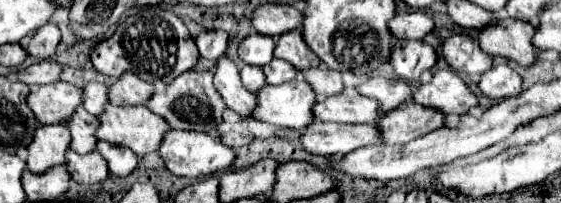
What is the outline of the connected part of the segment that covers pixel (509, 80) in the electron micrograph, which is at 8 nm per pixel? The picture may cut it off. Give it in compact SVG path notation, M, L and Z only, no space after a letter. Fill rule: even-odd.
M497 65L491 67L487 73L483 73L479 81L479 89L483 95L491 99L503 99L511 95L519 95L523 79L509 67L509 65Z

